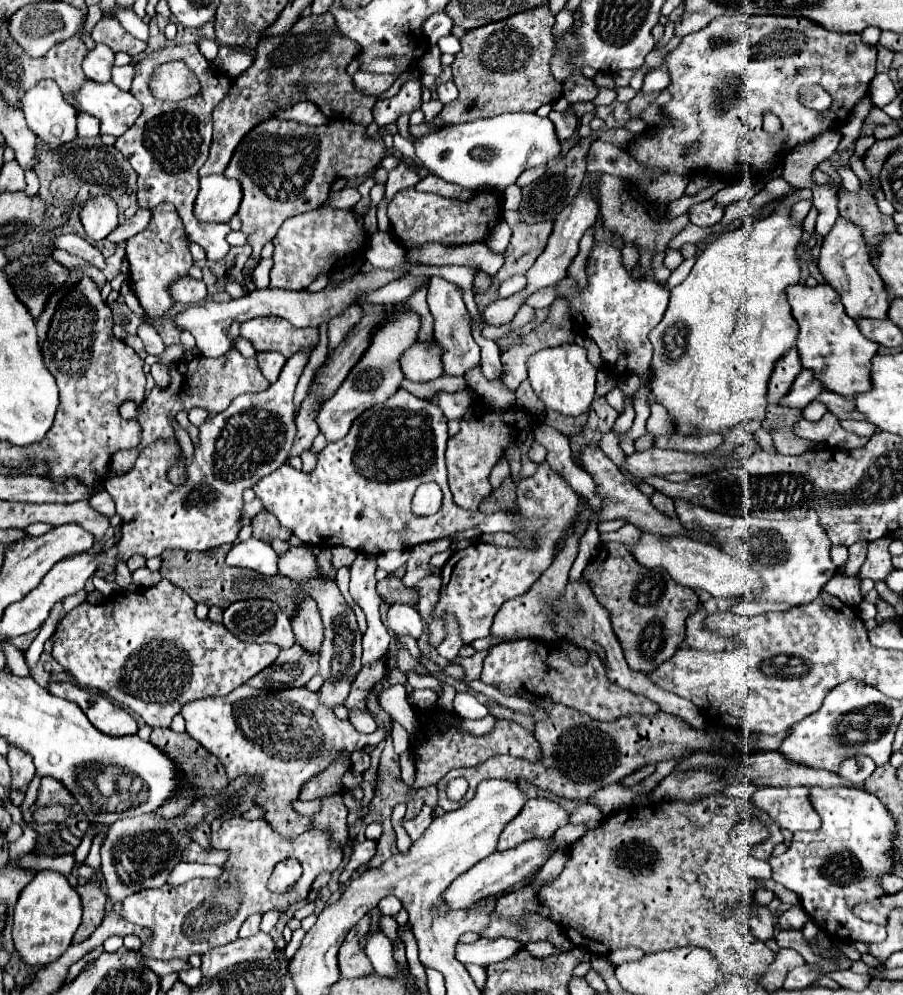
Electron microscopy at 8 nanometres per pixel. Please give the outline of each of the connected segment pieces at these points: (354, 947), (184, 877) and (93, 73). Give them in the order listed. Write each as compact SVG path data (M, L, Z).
M369 916L361 918L357 922L357 926L353 926L343 942L343 946L339 948L339 972L341 978L359 978L359 976L367 976L373 972L373 966L369 962L369 958L365 956L365 952L359 946L359 938L365 936L369 930Z
M179 862L175 866L175 872L171 872L169 884L183 884L191 878L217 878L223 874L221 866L211 866L211 864L195 864L195 862Z
M97 44L83 58L83 72L95 82L109 82L113 68L113 50L107 44Z

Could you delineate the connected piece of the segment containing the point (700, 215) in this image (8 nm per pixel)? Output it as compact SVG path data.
M713 200L699 202L689 208L689 218L695 226L713 226L723 218L723 206L715 204Z

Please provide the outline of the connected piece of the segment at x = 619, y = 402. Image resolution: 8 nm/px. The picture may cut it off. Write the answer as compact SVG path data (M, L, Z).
M615 386L609 394L607 394L607 402L621 414L623 412L623 398L625 398L625 394L623 394L623 390L619 388L619 386Z

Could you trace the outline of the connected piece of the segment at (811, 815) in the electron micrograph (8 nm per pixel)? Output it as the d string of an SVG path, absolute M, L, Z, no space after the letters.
M759 786L753 806L791 832L819 828L819 816L807 802L805 786Z

